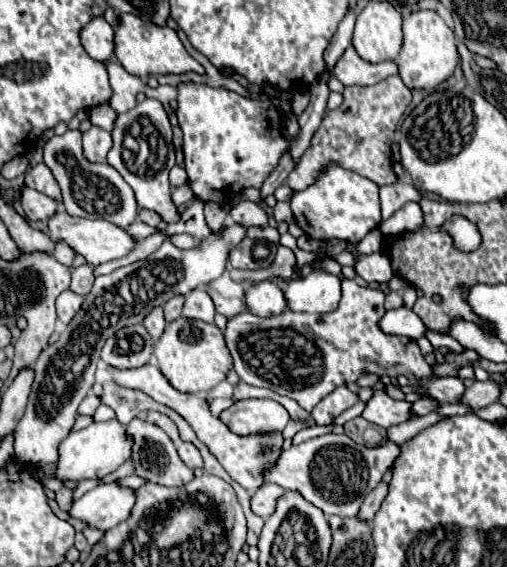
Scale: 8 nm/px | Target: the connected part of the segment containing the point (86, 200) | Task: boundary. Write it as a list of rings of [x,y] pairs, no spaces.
[[[67,129],[63,135],[53,135],[45,147],[45,163],[53,171],[63,197],[63,207],[73,217],[103,217],[119,227],[129,227],[137,217],[137,201],[133,189],[109,163],[87,163],[81,149],[81,131]]]

